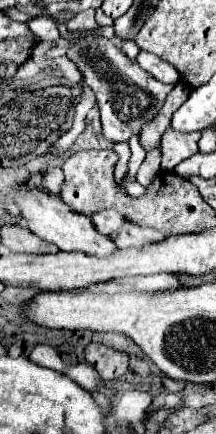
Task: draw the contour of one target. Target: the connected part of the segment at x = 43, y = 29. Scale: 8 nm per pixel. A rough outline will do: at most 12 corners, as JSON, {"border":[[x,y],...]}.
{"border":[[49,17],[31,19],[27,25],[41,41],[59,43],[60,33]]}

